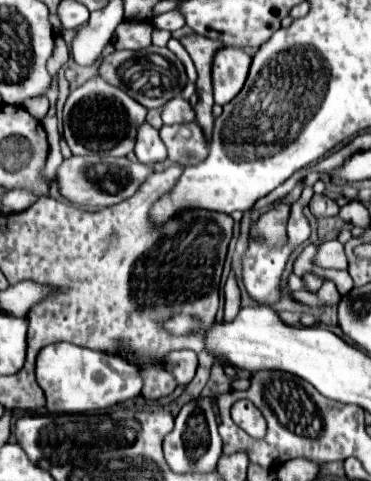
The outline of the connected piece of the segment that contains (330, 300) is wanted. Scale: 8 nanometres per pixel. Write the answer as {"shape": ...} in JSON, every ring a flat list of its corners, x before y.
{"shape":[[326,280,324,286,318,291,312,292,312,294,308,291,300,290,291,291,290,295,294,300,306,306,320,306,320,308,324,308,324,306,338,306,338,302,342,300,340,292,336,290,334,282,330,282,330,280]]}

